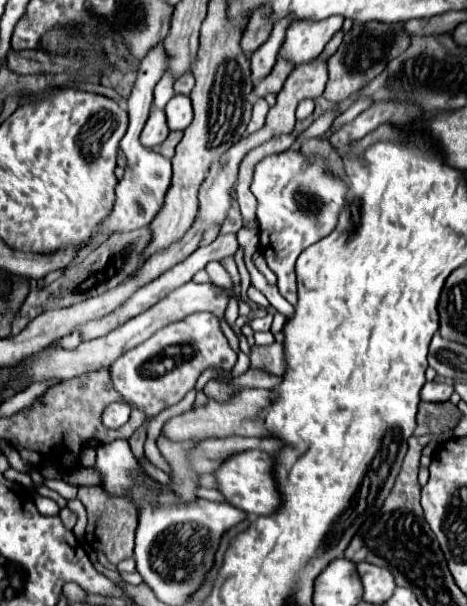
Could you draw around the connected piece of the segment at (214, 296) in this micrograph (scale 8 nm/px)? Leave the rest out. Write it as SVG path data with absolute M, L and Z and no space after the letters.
M185 283L183 287L177 287L177 291L171 291L171 295L163 297L159 303L155 303L155 307L149 307L147 311L139 313L137 317L129 319L127 323L123 323L121 327L117 327L115 331L111 331L109 335L105 337L99 337L99 339L91 339L91 341L85 341L81 343L77 349L49 349L49 351L41 351L37 355L31 355L27 357L23 363L25 363L25 371L23 371L23 377L31 377L31 383L35 381L41 381L41 379L47 379L47 377L59 377L59 379L71 379L71 377L79 377L79 375L85 375L89 371L101 371L105 367L109 367L119 355L123 355L125 351L129 351L131 347L143 343L145 339L149 339L157 329L165 327L167 323L175 323L183 317L187 317L189 313L195 313L195 311L211 311L213 315L217 315L219 319L225 319L225 307L227 307L227 301L229 301L229 295L213 285L213 283L205 283L205 285L199 285L199 283Z

